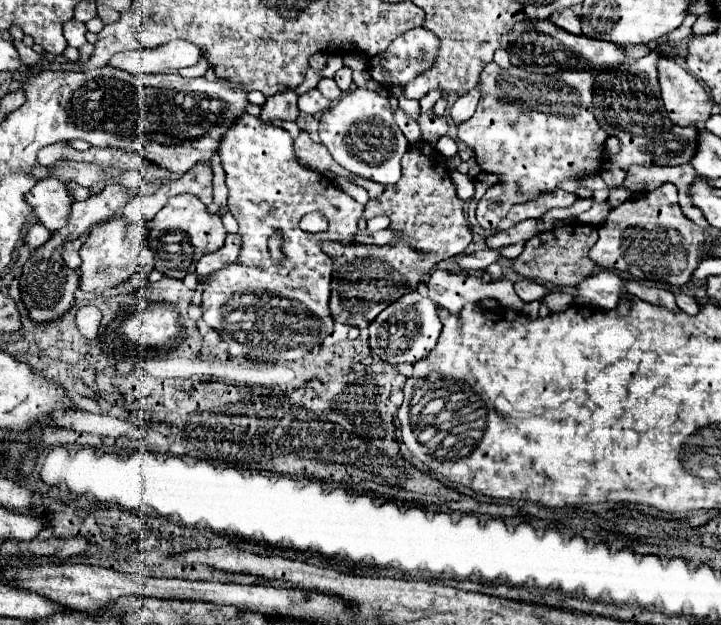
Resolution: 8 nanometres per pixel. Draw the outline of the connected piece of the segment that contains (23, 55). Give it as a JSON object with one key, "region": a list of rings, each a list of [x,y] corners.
{"region":[[[14,40],[14,46],[16,46],[18,54],[20,54],[20,60],[22,60],[22,64],[28,64],[28,66],[42,64],[42,58],[40,58],[40,54],[36,54],[32,48],[24,46],[20,40]]]}

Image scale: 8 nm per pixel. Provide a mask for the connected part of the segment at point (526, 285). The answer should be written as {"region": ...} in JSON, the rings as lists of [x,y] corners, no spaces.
{"region":[[[518,280],[514,284],[514,290],[516,294],[524,300],[524,302],[532,302],[532,300],[540,300],[544,298],[548,292],[556,292],[556,290],[550,290],[538,282],[532,282],[532,280]]]}

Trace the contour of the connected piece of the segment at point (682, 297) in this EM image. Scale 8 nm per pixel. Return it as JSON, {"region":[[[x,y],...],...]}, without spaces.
{"region":[[[678,292],[676,294],[676,302],[678,302],[678,306],[680,306],[680,310],[682,312],[686,312],[686,314],[698,314],[700,312],[700,306],[698,306],[698,302],[692,298],[692,296],[688,296],[688,294],[684,294],[684,292]]]}

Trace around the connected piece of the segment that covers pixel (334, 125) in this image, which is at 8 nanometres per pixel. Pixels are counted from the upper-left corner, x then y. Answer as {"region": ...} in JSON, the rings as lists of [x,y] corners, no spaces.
{"region":[[[356,88],[322,114],[318,134],[322,144],[342,168],[382,186],[390,186],[400,180],[400,160],[406,154],[410,142],[394,122],[394,114],[386,96]]]}

